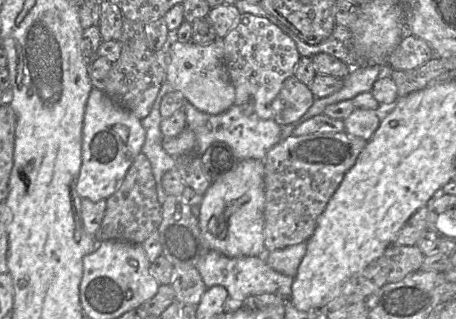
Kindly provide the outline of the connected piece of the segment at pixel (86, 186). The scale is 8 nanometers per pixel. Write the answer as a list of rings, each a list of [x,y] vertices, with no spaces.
[[[92,88],[84,113],[82,163],[76,182],[76,192],[81,199],[98,202],[116,192],[145,142],[146,131],[141,120],[117,105],[104,91]]]

